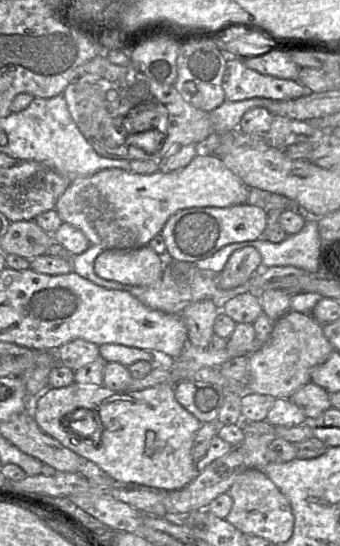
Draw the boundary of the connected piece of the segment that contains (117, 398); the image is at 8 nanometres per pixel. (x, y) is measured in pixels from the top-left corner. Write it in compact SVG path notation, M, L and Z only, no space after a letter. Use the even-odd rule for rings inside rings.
M186 341L179 356L165 358L170 365L169 382L141 390L126 391L114 391L105 385L85 385L76 382L61 388L49 387L35 400L34 419L43 432L79 456L97 464L117 482L135 483L163 491L179 490L188 485L197 474L197 462L192 458L191 449L202 423L177 402L174 395L175 386L183 380L190 379L190 374L201 366L219 367L226 360L242 355L250 354L248 351L228 350L227 347L221 350L202 349ZM79 409L90 410L92 413L86 414L101 420L103 431L98 442L93 442L87 434L75 431L73 425L70 426L70 423L66 422L67 417Z

